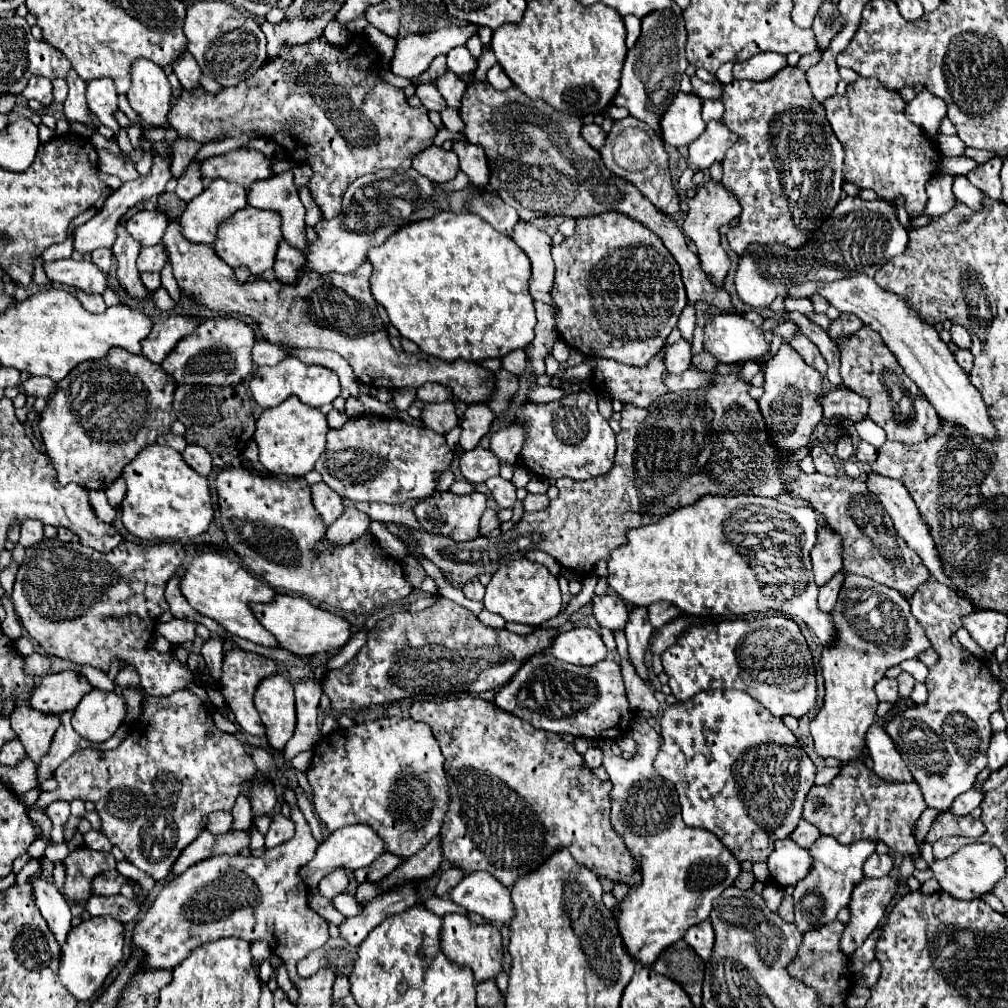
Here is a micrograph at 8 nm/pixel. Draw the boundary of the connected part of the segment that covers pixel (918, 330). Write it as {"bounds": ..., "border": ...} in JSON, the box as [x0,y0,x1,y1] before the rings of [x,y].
{"bounds":[791,274,995,438],"border":[[[865,274],[841,278],[835,282],[807,282],[807,286],[791,290],[791,296],[809,298],[815,292],[821,294],[837,310],[855,314],[867,328],[875,330],[883,338],[885,346],[893,352],[905,374],[919,386],[919,390],[935,406],[937,414],[943,420],[951,420],[985,438],[995,438],[995,428],[991,426],[991,418],[985,410],[979,390],[971,386],[963,368],[955,362],[955,356],[939,338],[939,332],[931,324],[921,320],[917,310],[913,310],[905,298],[899,298],[899,294],[893,294],[887,288],[881,288],[873,278]]]}

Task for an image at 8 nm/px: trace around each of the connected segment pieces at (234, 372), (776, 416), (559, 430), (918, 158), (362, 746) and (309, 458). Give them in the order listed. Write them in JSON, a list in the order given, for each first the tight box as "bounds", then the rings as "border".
[{"bounds":[161,318,255,386],"border":[[[211,318],[195,328],[193,334],[183,338],[179,346],[163,360],[161,368],[177,384],[219,384],[231,386],[243,382],[251,368],[251,348],[255,344],[253,328],[237,318]]]},{"bounds":[757,346,823,456],"border":[[[787,346],[779,348],[767,366],[763,366],[763,374],[765,394],[757,400],[757,404],[767,424],[769,442],[777,448],[779,456],[791,456],[799,448],[809,448],[811,434],[823,418],[823,406],[819,402],[819,396],[823,394],[821,374],[811,370],[811,366],[807,366],[803,358],[799,358],[799,354]]]},{"bounds":[517,392,615,480],"border":[[[573,392],[547,404],[527,402],[519,408],[517,420],[527,422],[527,440],[521,458],[531,474],[549,480],[563,476],[589,480],[611,470],[615,458],[615,432],[599,414],[595,392]]]},{"bounds":[823,78,941,218],"border":[[[859,78],[847,86],[843,96],[831,96],[823,106],[835,136],[847,152],[847,162],[843,166],[845,182],[871,188],[879,198],[889,202],[901,196],[909,218],[921,216],[927,204],[925,184],[935,174],[941,152],[931,136],[905,118],[907,102],[901,94],[887,90],[877,78]]]},{"bounds":[307,718,449,858],"border":[[[377,718],[351,728],[339,728],[323,736],[313,748],[313,760],[307,770],[307,780],[315,792],[313,806],[327,830],[337,830],[351,824],[367,824],[385,844],[385,852],[399,858],[409,858],[425,846],[425,836],[437,836],[443,816],[449,806],[447,778],[443,770],[443,754],[425,722],[413,718]]]},{"bounds":[253,398,327,476],"border":[[[287,398],[287,402],[283,402],[275,410],[263,410],[257,420],[253,440],[259,446],[259,462],[271,474],[305,476],[309,470],[313,470],[313,464],[323,452],[327,430],[327,418],[321,410],[311,410],[309,406],[303,406],[299,398]]]}]

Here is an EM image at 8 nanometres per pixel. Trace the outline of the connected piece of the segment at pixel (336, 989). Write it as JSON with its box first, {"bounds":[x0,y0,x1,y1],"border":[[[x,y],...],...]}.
{"bounds":[333,976,349,1002],"border":[[[337,976],[333,982],[333,1002],[345,998],[349,994],[349,978],[347,976]]]}

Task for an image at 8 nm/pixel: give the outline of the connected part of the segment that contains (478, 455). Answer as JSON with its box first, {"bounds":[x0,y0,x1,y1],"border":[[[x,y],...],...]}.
{"bounds":[459,448,499,484],"border":[[[475,448],[461,454],[459,470],[467,482],[479,484],[499,474],[499,458],[487,448]]]}

